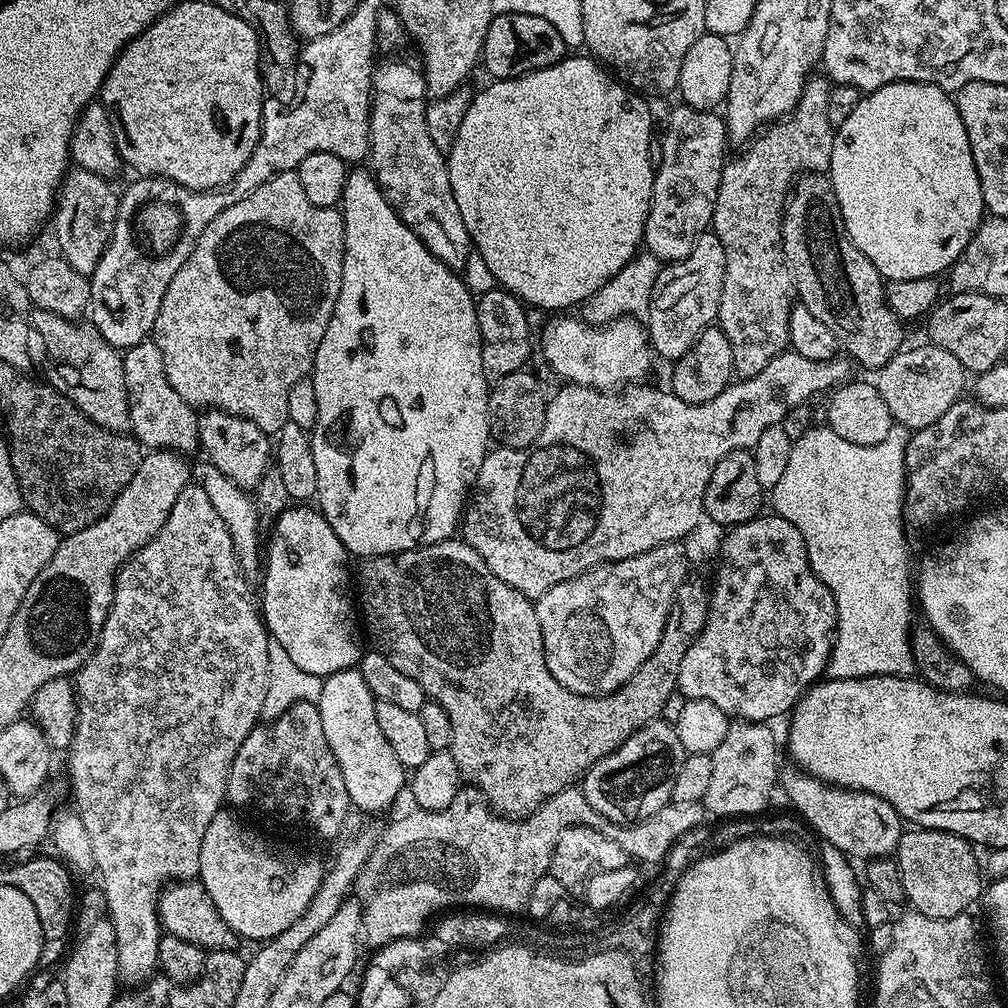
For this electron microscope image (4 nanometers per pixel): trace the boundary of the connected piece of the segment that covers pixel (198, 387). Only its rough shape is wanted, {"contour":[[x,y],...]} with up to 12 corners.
{"contour":[[278,172],[202,230],[151,339],[197,410],[275,434],[344,217]]}

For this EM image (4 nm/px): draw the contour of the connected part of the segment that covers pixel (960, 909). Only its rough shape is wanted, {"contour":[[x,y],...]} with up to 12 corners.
{"contour":[[910,828],[894,853],[926,917],[963,915],[984,890],[972,842]]}

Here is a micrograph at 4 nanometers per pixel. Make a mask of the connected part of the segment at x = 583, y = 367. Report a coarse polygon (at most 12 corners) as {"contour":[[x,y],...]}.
{"contour":[[560,314],[538,348],[561,381],[632,386],[654,353],[636,318]]}

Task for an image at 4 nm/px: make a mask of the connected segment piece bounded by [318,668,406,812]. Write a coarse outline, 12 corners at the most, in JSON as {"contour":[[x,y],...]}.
{"contour":[[356,668],[324,677],[322,730],[353,805],[386,811],[406,769]]}

